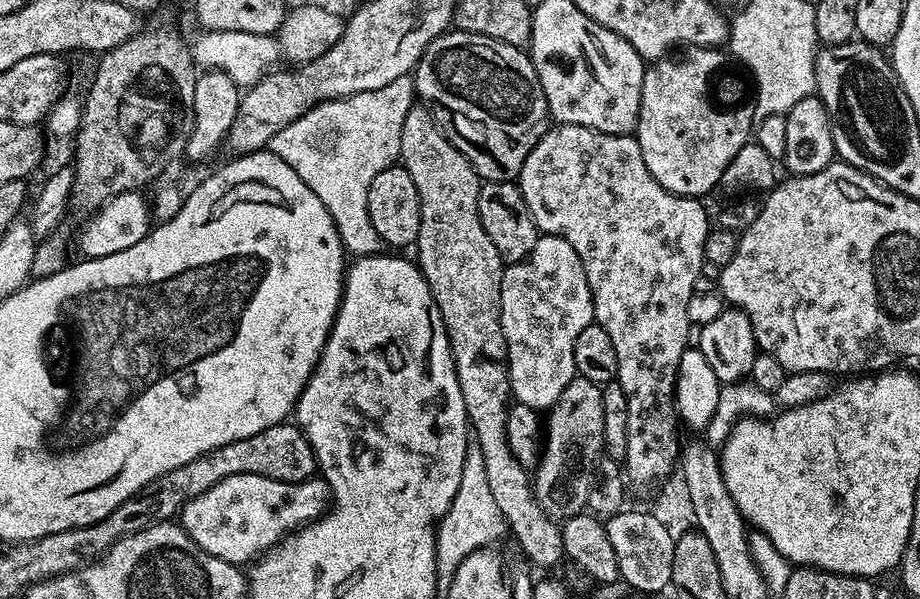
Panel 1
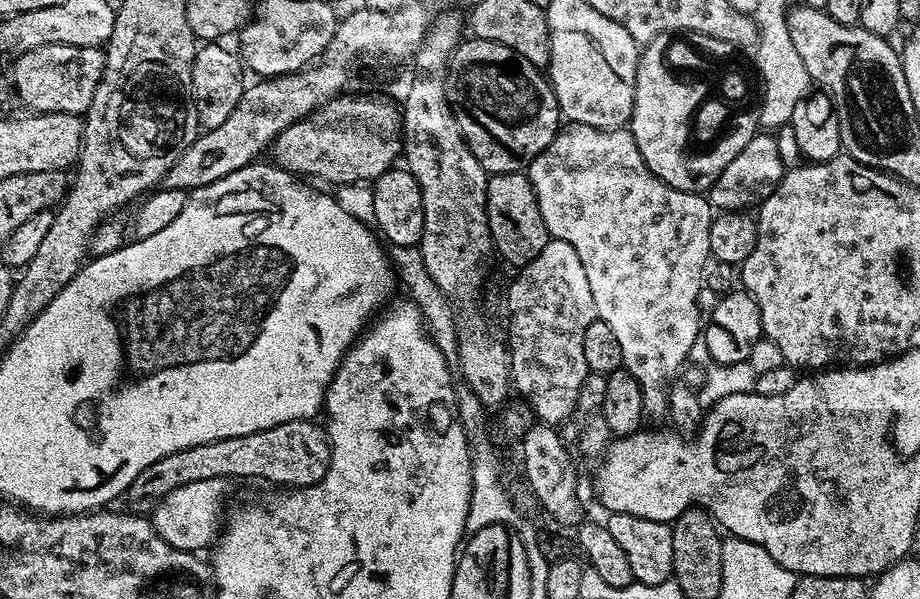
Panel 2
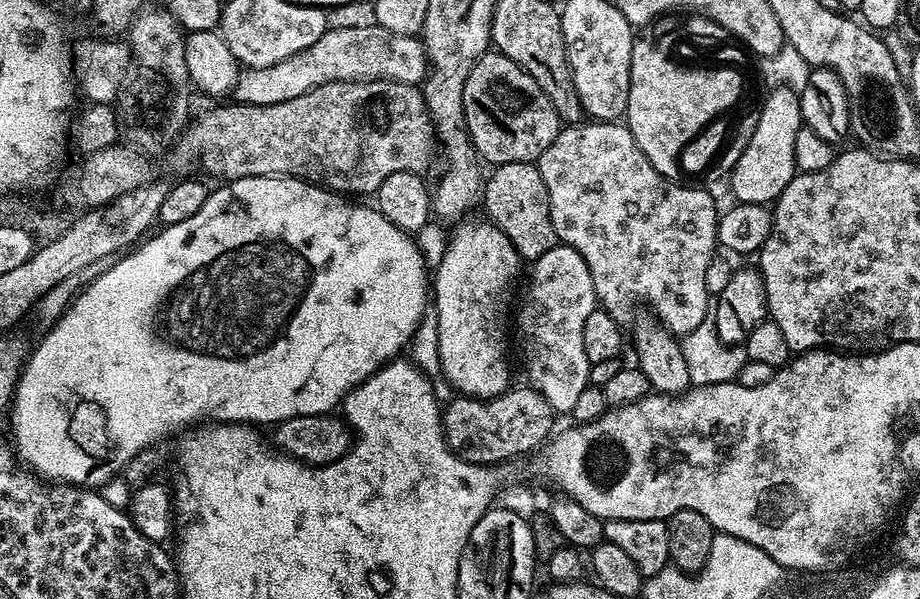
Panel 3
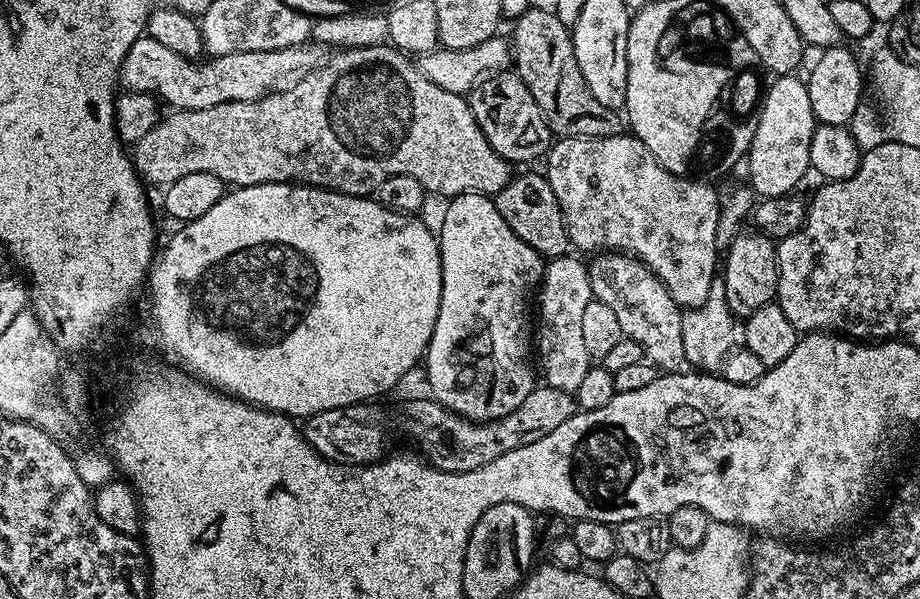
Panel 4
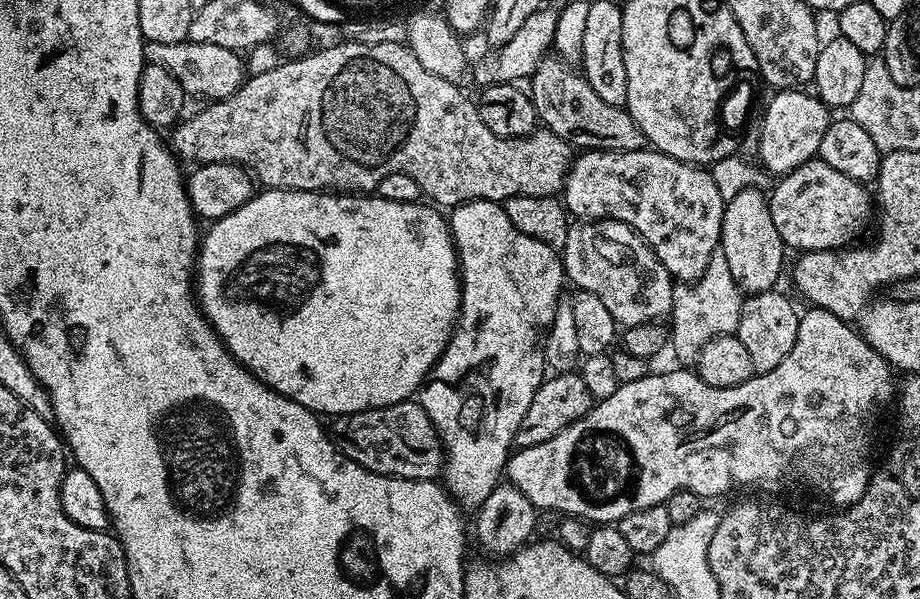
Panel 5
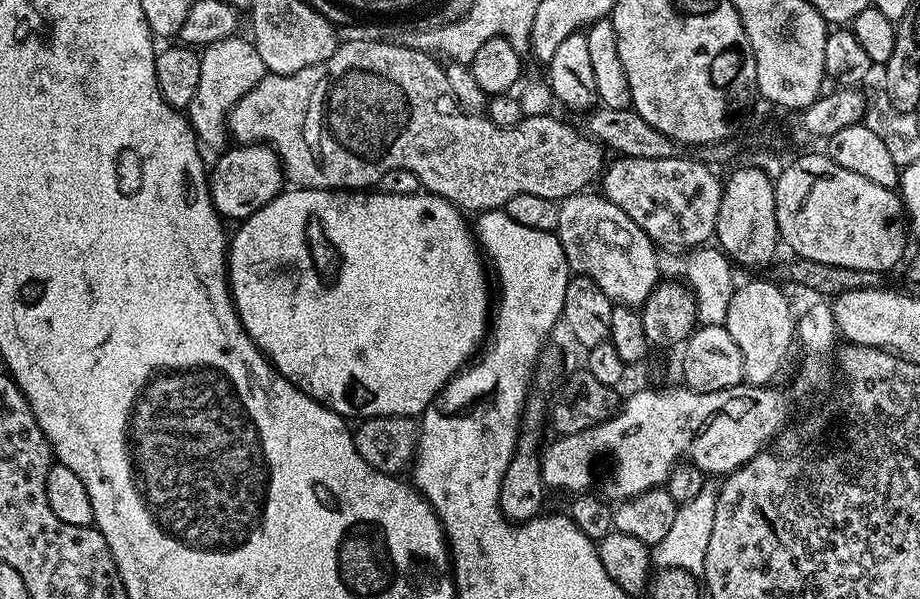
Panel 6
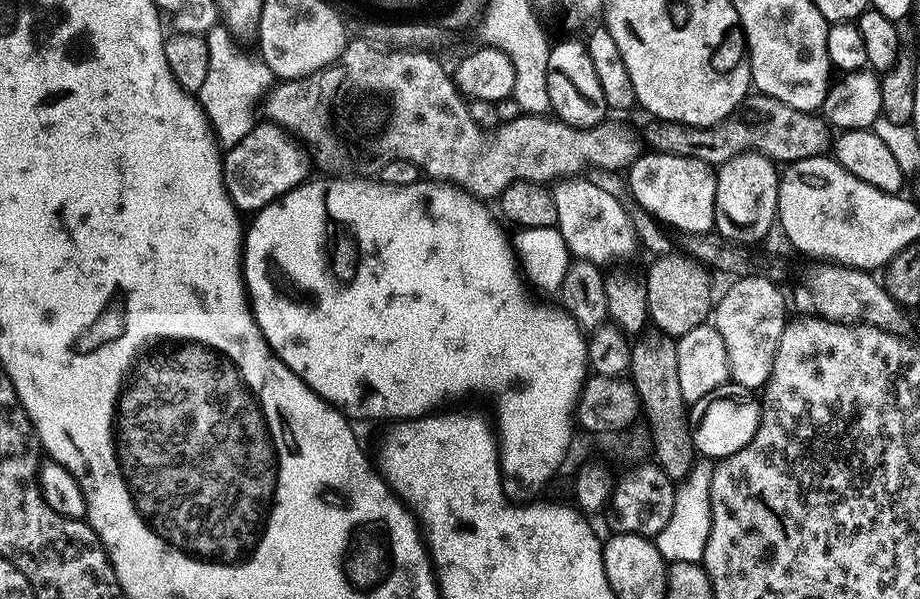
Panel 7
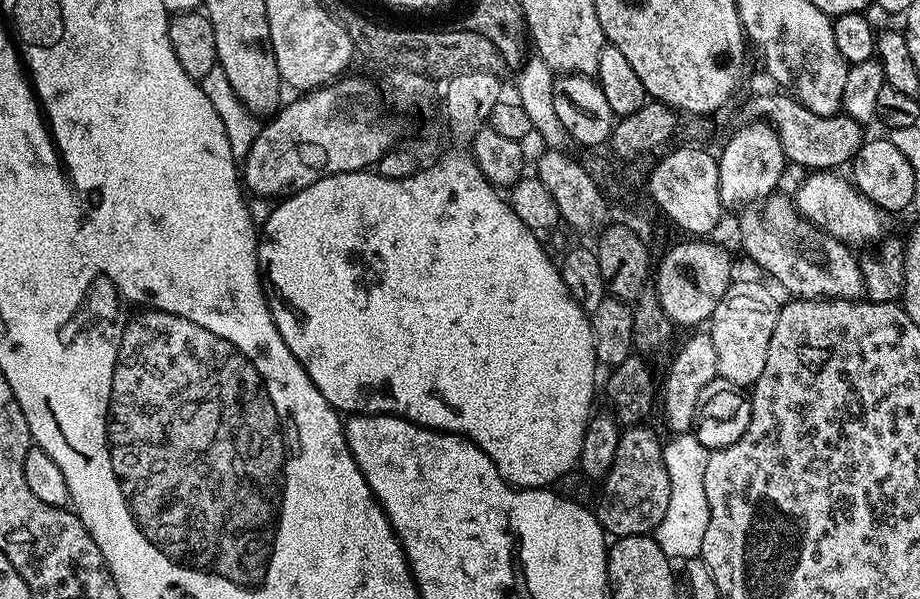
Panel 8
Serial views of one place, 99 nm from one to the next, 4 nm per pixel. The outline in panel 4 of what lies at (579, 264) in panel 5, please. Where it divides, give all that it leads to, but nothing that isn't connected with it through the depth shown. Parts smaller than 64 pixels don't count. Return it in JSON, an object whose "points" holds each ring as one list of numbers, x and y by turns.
{"points":[[604,250,593,255,588,264,588,281,593,297,614,310,624,337,642,346,648,364,661,373,678,372,685,367,681,309,674,298,670,298,664,283,636,256,619,250]]}

